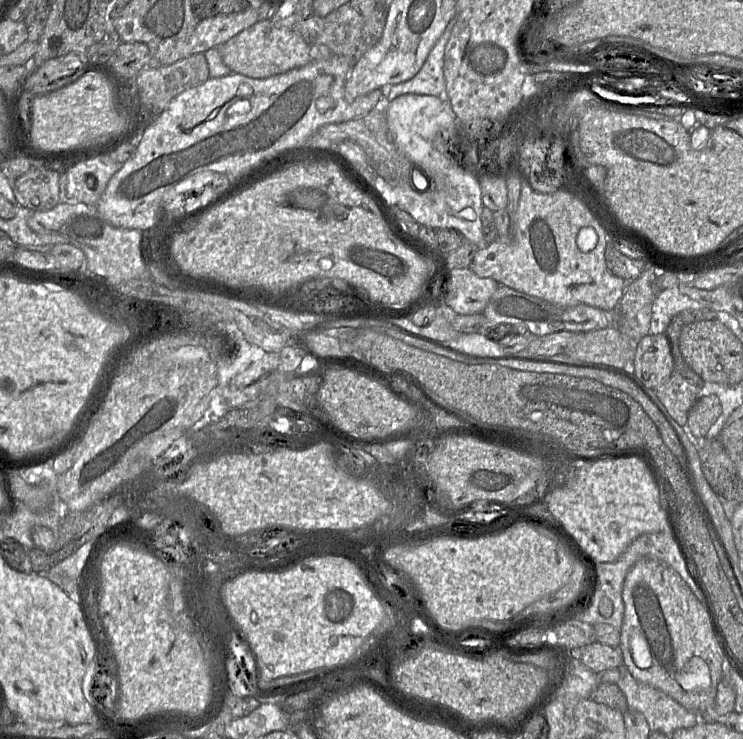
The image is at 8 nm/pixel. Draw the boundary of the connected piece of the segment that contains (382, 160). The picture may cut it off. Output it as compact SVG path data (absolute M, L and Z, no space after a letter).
M372 110L360 118L323 125L318 129L318 134L331 142L350 141L357 143L365 151L376 174L391 187L395 187L397 184L408 184L416 193L426 192L428 188L433 187L433 178L405 157L394 142L386 119L386 110Z

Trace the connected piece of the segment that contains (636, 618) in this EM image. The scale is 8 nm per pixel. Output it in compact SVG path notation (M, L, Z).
M651 558L639 559L628 571L622 598L624 616L619 648L633 677L703 716L700 722L718 722L723 715L716 714L714 706L726 658L703 603L677 572Z

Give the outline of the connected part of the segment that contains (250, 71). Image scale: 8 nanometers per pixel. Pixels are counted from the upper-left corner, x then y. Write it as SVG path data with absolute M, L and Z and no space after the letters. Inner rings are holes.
M260 20L243 30L220 47L223 62L232 72L252 78L265 79L286 73L314 61L309 42L296 31Z

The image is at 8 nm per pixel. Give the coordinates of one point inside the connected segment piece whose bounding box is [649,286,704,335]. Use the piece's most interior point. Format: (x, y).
(669, 302)

